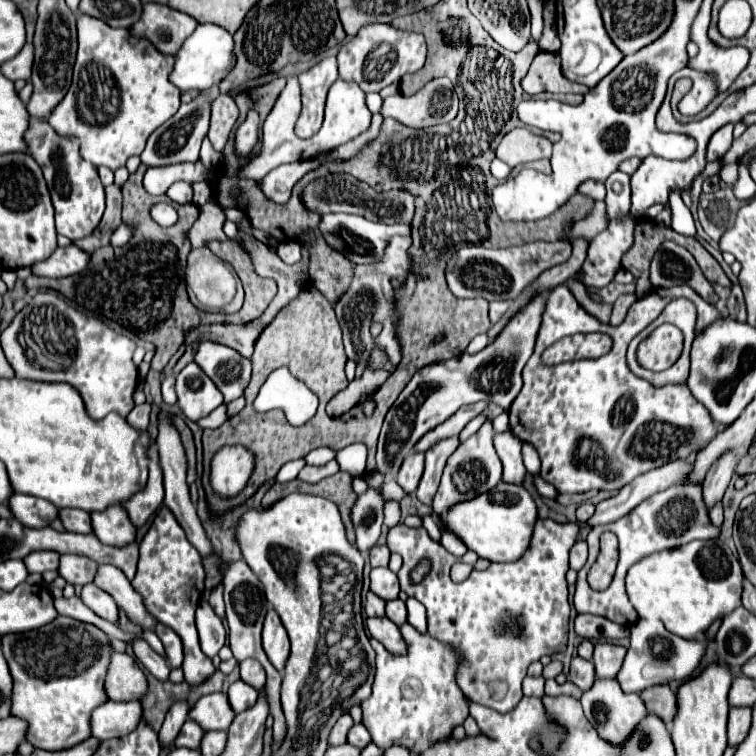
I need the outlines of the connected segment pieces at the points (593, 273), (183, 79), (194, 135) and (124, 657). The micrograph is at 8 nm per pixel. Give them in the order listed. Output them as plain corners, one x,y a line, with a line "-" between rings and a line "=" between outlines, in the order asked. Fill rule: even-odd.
624,217
608,225
588,247
588,257
582,269
576,273
576,279
586,287
604,287
608,285
620,269
622,255
632,247
634,219
=
198,25
196,31
184,41
182,49
176,53
176,65
170,75
170,81
180,91
192,91
192,89
204,91
210,89
212,85
218,85
228,75
234,61
236,61
234,37
226,33
226,29
220,25
=
204,93
192,99
190,105
180,105
178,113
150,135
146,149
140,155
142,163
148,167
160,167
160,165
172,165
182,161
196,161
200,153
200,145
210,129
210,113
212,113
210,109
212,109
212,99
=
114,653
106,677
106,693
112,701
134,701
148,693
146,675
132,655

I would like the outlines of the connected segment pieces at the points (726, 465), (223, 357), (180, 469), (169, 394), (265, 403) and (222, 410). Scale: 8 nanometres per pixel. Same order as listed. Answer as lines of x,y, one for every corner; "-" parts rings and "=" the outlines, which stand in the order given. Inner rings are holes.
720,457
710,467
710,473
706,475
706,479
702,483
702,497
704,497
704,503
708,509
712,509
716,503
722,501
734,471
736,471
734,457
=
202,341
194,361
202,367
202,371
216,383
216,387
224,395
224,403
230,403
244,395
250,375
252,375
252,361
236,353
234,349
=
160,415
160,433
156,437
156,445
158,445
158,451
160,451
160,465
162,465
162,471
164,471
164,489
166,489
164,505
174,513
176,521
186,531
188,541
198,549
198,553
202,557
216,557
216,549
214,549
212,541
208,539
208,535
206,535
206,531
204,531
204,527
202,527
202,523
198,519
196,507
190,501
190,489
188,489
188,483
186,483
186,457
184,457
184,449
182,449
178,431
174,429
174,425
172,425
168,415
=
172,375
162,381
162,397
164,397
164,403
168,403
168,405
174,405
174,403
176,403
174,383
176,383
176,379
174,379
=
280,367
268,375
254,399
256,411
270,411
274,407
280,407
292,425
304,425
314,417
318,397
302,381
294,379
286,367
=
223,403
207,417
200,419
197,423
202,428
216,429
228,419
226,405

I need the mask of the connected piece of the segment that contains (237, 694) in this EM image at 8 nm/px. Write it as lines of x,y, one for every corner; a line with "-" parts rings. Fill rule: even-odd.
236,681
230,685
228,689
228,699
230,699
230,705
236,713
242,713
244,709
252,707
258,699
258,691
254,687
250,687
248,683
244,681

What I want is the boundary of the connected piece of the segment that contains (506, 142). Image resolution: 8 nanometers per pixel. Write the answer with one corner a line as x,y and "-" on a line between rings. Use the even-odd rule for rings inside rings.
514,129
504,135
496,149
496,157
516,167
520,163
548,159
552,153
552,143
544,135
536,135
526,129

